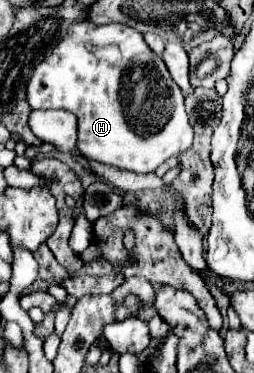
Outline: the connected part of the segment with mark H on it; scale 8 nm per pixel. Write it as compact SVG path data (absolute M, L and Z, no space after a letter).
M75 22L69 26L67 34L53 46L51 54L45 56L33 70L33 74L27 80L27 102L31 106L31 110L39 110L39 108L63 108L69 110L77 116L77 130L79 130L79 140L77 140L77 150L91 160L103 162L103 164L111 164L111 166L119 166L121 170L133 170L137 174L147 174L147 172L155 172L159 164L163 164L165 160L169 160L175 154L183 154L191 144L193 144L193 126L189 124L187 112L184 105L184 96L182 90L173 81L170 73L162 60L161 56L153 54L153 50L145 44L143 34L137 32L131 26L125 24L105 24L105 26L95 26L91 22Z

